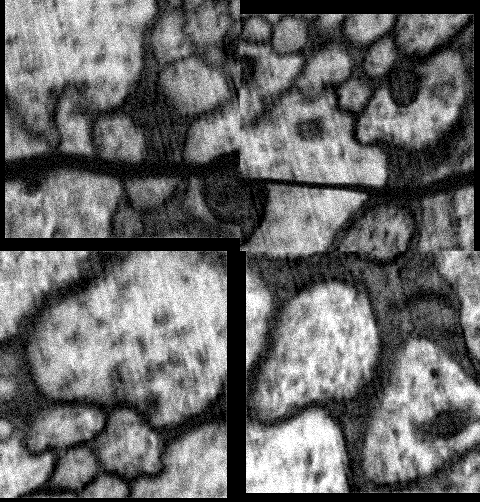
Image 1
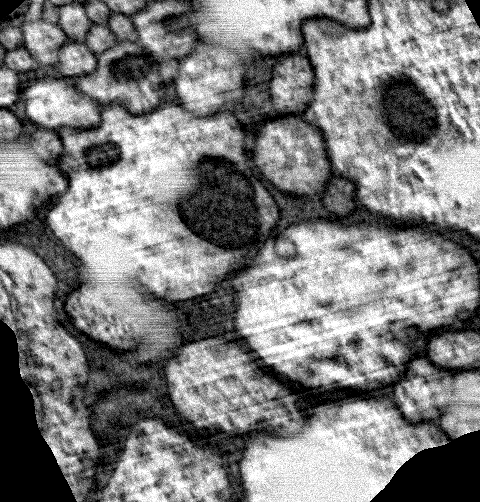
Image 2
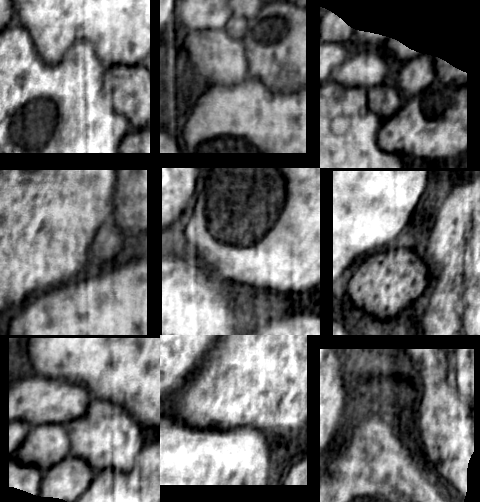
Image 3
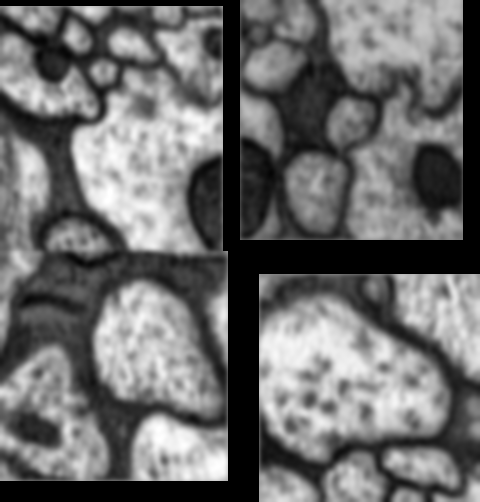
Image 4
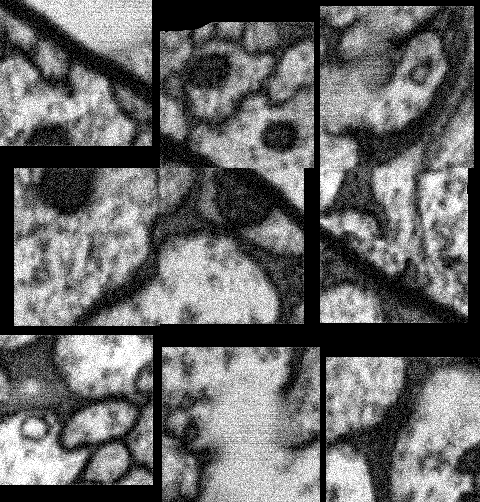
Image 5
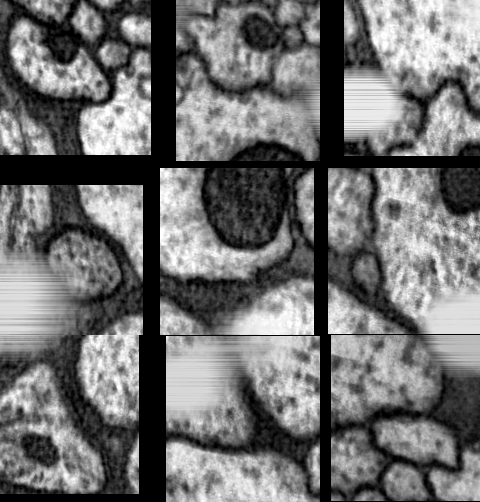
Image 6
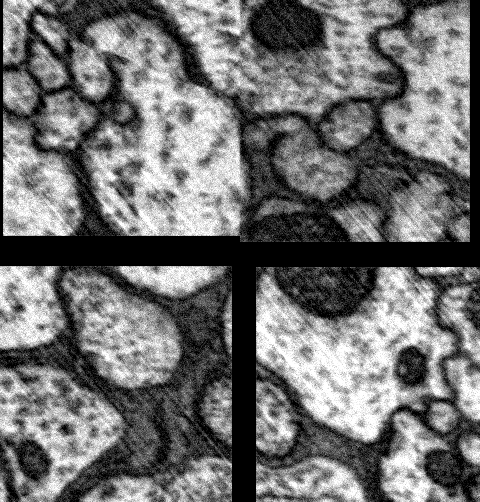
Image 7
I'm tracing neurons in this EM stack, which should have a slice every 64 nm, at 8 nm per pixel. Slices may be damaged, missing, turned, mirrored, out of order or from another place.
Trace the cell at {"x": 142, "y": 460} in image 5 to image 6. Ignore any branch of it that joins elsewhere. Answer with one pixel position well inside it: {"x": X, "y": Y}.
{"x": 342, "y": 461}

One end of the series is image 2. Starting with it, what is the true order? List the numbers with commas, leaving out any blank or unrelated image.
2, 7, 5, 1, 4, 3, 6

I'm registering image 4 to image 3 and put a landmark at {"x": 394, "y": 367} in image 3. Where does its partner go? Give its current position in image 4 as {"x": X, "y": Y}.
{"x": 46, "y": 292}

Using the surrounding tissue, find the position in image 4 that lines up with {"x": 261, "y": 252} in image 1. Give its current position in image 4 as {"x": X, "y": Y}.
{"x": 210, "y": 252}

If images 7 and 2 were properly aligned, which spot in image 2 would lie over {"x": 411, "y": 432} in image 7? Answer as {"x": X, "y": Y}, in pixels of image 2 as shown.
{"x": 41, "y": 179}

